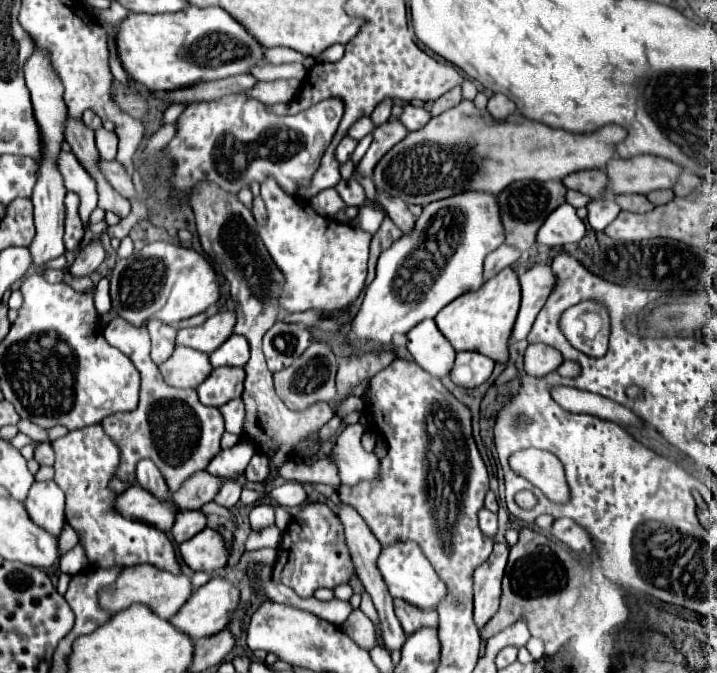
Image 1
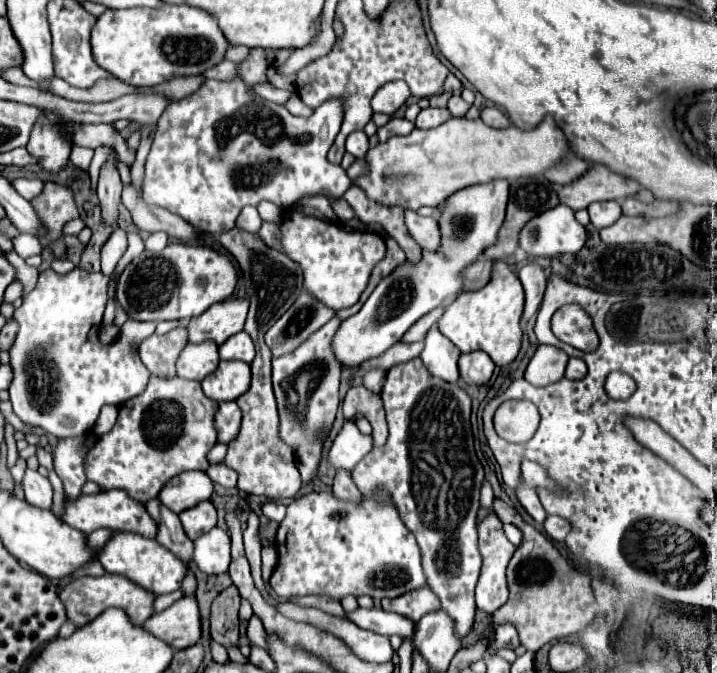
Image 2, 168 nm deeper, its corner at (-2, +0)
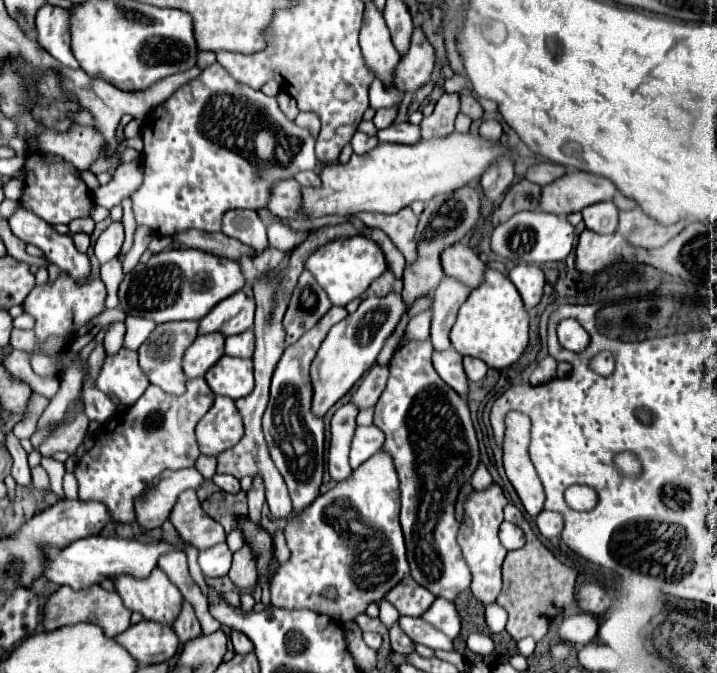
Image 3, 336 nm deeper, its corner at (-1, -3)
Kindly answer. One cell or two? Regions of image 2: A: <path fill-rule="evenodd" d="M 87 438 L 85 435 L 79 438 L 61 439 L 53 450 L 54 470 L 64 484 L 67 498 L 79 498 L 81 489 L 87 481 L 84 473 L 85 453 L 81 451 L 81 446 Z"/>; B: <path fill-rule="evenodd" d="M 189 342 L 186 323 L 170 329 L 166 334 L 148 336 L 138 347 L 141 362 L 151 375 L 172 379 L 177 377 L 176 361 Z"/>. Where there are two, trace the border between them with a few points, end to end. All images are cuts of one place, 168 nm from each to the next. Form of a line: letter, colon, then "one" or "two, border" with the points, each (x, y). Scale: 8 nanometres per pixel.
A: one
B: one

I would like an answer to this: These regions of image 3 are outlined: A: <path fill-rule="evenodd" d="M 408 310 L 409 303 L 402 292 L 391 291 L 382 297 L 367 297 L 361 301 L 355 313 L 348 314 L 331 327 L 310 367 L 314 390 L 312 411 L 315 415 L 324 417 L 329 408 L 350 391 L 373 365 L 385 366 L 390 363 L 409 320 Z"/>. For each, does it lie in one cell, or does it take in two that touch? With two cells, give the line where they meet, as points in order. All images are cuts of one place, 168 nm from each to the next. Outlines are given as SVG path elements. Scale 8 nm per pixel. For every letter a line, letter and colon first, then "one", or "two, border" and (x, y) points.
A: two, border (407, 314), (401, 318), (397, 327), (386, 339), (375, 359), (376, 364)

